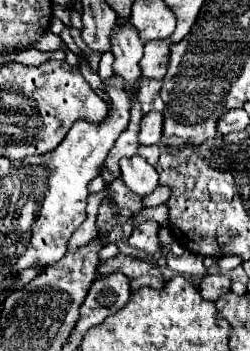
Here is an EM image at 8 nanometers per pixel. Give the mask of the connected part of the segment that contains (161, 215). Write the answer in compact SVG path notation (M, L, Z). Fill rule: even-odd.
M164 204L156 206L156 207L148 207L143 208L139 215L137 216L133 228L135 228L139 223L143 221L153 219L159 223L161 226L168 226L169 225L169 210L168 207Z

